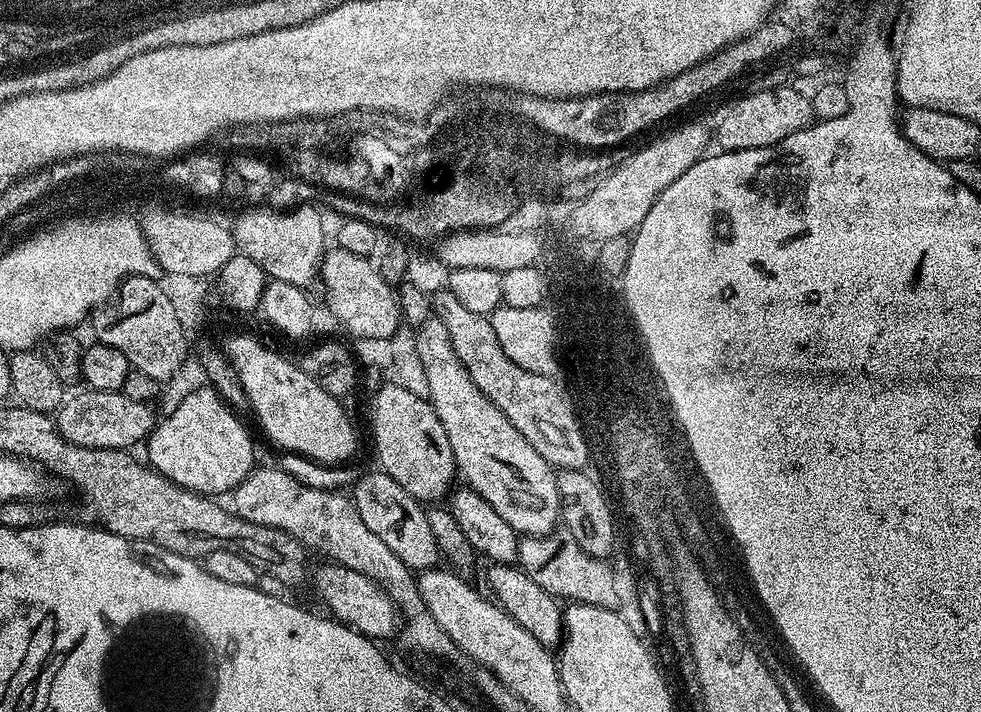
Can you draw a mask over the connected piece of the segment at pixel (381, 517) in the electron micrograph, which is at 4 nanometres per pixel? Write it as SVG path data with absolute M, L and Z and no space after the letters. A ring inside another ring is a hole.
M373 470L369 476L364 476L357 482L356 489L350 492L350 499L356 505L362 522L366 522L366 527L378 534L378 538L382 538L382 542L386 542L386 546L390 546L390 550L398 554L400 561L409 570L437 567L441 555L427 521L425 505L406 494L406 490L402 490L402 486L394 482L394 478L382 471Z

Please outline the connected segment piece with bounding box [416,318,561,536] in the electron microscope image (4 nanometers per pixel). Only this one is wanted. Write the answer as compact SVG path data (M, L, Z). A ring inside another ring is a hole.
M429 318L416 332L418 356L429 383L428 399L446 426L450 450L454 450L457 473L517 534L545 536L561 523L557 473L551 464L514 428L510 418L480 392L459 360L450 333L439 318Z

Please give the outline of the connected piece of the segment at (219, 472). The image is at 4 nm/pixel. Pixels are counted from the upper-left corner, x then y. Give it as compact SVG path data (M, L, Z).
M211 386L196 388L177 402L176 409L161 424L159 421L153 427L146 441L147 463L171 484L180 484L191 492L213 498L219 497L219 492L231 493L257 463L252 436L239 419Z

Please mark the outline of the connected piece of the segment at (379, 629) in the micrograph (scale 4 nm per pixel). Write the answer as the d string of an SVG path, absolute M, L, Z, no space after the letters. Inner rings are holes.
M324 562L316 576L316 592L320 595L321 602L329 608L327 611L331 619L348 625L355 632L361 632L369 640L381 642L380 640L386 639L395 630L397 633L402 620L402 616L396 613L397 601L393 600L380 585L366 578L366 574L358 574L358 570L350 570L335 562Z

